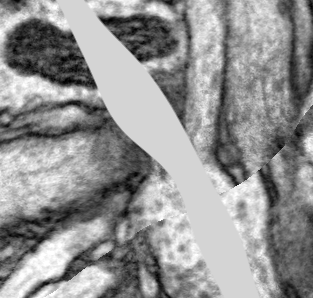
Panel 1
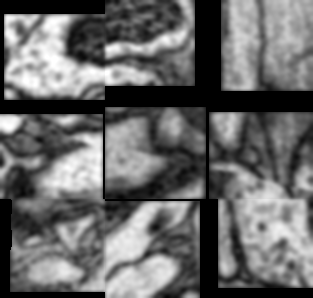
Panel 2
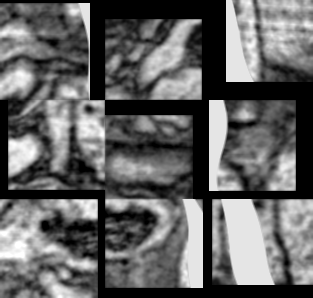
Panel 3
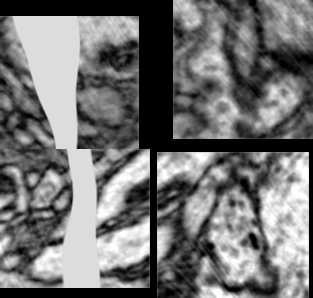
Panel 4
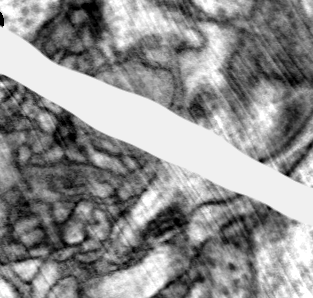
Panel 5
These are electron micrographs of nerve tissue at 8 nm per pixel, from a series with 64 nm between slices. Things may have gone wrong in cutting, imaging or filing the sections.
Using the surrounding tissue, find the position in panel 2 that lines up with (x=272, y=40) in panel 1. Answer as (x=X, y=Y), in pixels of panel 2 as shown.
(x=309, y=22)

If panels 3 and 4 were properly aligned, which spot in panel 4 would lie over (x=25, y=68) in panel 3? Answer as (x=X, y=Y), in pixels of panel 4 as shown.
(x=185, y=159)

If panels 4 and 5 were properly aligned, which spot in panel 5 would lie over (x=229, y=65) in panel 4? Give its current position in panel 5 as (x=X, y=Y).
(x=224, y=84)

